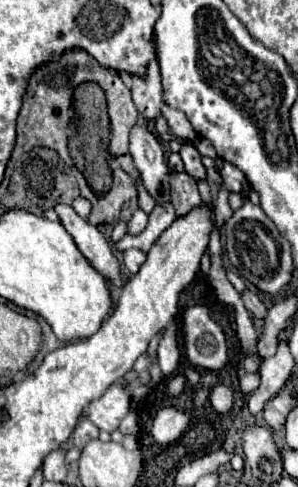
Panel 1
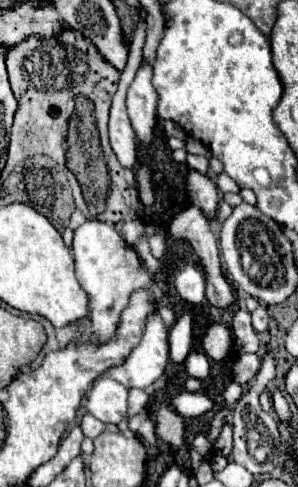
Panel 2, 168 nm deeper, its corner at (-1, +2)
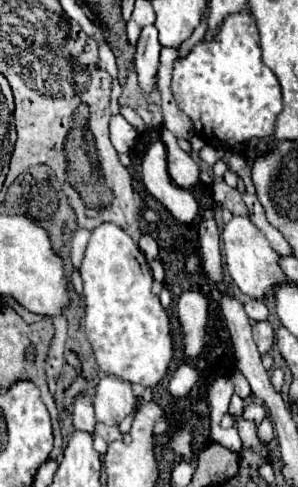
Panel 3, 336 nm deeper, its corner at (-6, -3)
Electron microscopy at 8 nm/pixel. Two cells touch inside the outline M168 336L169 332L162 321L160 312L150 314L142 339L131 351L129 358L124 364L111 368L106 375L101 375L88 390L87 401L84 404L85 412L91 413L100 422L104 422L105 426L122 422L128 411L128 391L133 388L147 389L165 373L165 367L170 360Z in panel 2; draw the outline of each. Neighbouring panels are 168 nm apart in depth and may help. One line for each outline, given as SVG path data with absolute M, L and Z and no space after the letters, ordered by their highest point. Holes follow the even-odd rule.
M160 312L150 314L139 344L124 364L114 366L106 372L106 376L126 386L128 391L133 388L147 389L165 373L170 360L168 336Z
M101 375L95 380L86 397L85 412L104 422L105 426L117 425L127 416L128 388L109 376Z

